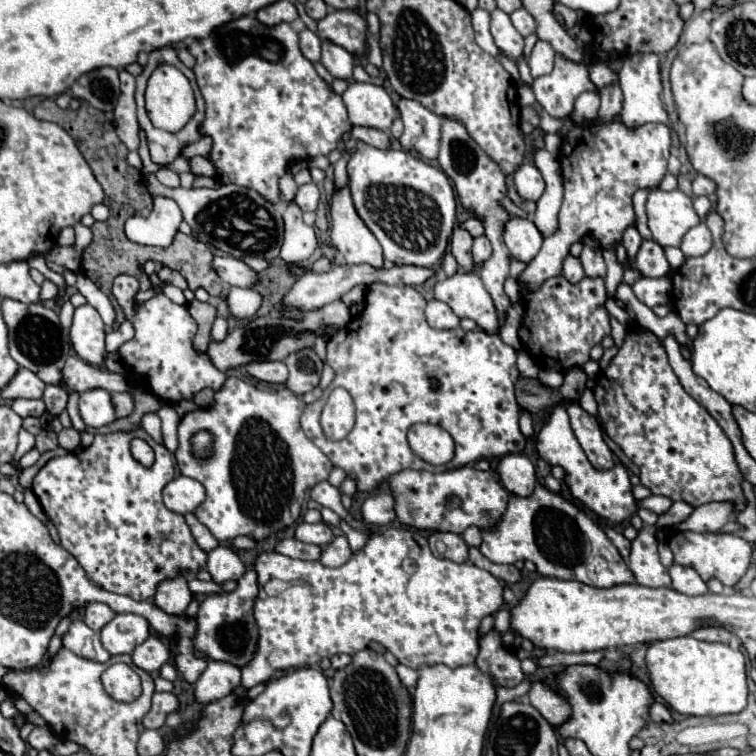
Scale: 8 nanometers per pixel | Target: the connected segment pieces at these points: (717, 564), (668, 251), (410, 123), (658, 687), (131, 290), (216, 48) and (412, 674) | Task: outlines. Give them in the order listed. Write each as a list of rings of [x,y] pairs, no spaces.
[[[676,532],[670,540],[668,546],[674,554],[674,562],[680,566],[690,566],[694,568],[704,582],[710,578],[718,578],[724,586],[736,586],[736,582],[746,574],[750,566],[750,556],[752,556],[752,546],[742,540],[736,534],[712,534],[712,532]]]
[[[664,248],[664,254],[666,254],[666,260],[672,266],[672,270],[678,270],[682,266],[682,262],[686,260],[686,256],[682,254],[680,248]]]
[[[406,98],[400,100],[398,110],[404,122],[404,132],[400,136],[402,148],[416,150],[426,160],[436,160],[440,148],[442,118],[426,110],[422,104]]]
[[[692,636],[652,642],[646,652],[646,668],[652,688],[672,710],[684,716],[722,716],[746,708],[746,660],[728,644],[700,642]]]
[[[122,274],[114,280],[112,294],[116,296],[126,318],[134,324],[134,330],[136,330],[136,336],[120,348],[122,360],[130,368],[132,382],[136,386],[144,384],[166,404],[174,404],[182,398],[190,400],[196,392],[200,392],[206,386],[210,386],[212,390],[220,390],[220,386],[226,380],[226,374],[216,370],[210,358],[194,352],[192,338],[198,326],[194,318],[188,314],[186,306],[174,304],[164,294],[156,294],[148,302],[144,302],[138,308],[138,312],[134,312],[132,304],[134,304],[136,292],[138,292],[138,280],[134,276]]]
[[[252,16],[252,32],[250,32],[250,40],[246,40],[248,34],[244,34],[246,30],[242,30],[242,34],[230,34],[230,28],[224,32],[220,30],[216,36],[206,36],[202,40],[194,40],[192,46],[190,46],[190,52],[192,56],[196,58],[196,64],[194,64],[194,74],[196,74],[196,82],[198,82],[198,88],[206,100],[206,118],[200,126],[200,134],[202,136],[210,136],[212,138],[212,150],[208,154],[208,160],[216,166],[216,178],[222,182],[222,184],[238,184],[238,186],[246,186],[246,188],[252,188],[252,190],[258,190],[258,194],[262,194],[268,202],[280,202],[280,188],[278,188],[278,180],[288,172],[290,164],[296,160],[308,160],[308,158],[316,158],[316,156],[328,156],[334,148],[336,148],[336,140],[346,134],[346,132],[352,132],[352,124],[348,120],[348,114],[346,114],[346,106],[342,102],[342,98],[338,94],[334,94],[330,90],[330,86],[316,74],[314,66],[310,60],[306,60],[298,48],[298,34],[290,28],[290,24],[278,24],[276,26],[264,26],[260,24],[254,16]]]
[[[398,664],[398,666],[396,666],[396,672],[398,672],[402,684],[404,684],[408,690],[412,690],[412,688],[416,686],[416,682],[418,682],[418,672],[416,672],[414,668],[408,668],[408,666],[404,666],[404,664]]]

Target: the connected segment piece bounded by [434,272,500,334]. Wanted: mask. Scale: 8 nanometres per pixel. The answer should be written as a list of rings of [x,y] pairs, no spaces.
[[[456,272],[452,278],[438,280],[434,296],[446,302],[456,316],[474,320],[484,332],[496,334],[500,330],[496,306],[476,272]]]

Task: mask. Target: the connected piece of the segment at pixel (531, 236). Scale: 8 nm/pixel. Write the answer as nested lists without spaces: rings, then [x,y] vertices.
[[[512,218],[506,222],[504,242],[506,242],[512,258],[528,264],[534,258],[534,254],[538,254],[538,250],[542,246],[542,234],[534,226],[532,220]]]

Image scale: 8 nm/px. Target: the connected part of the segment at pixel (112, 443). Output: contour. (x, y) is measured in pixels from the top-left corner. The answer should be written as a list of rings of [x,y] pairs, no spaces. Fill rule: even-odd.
[[[142,428],[138,430],[132,430],[132,432],[112,432],[112,434],[96,434],[92,446],[84,448],[84,450],[78,450],[78,452],[70,452],[66,456],[58,456],[58,458],[52,458],[36,476],[34,476],[34,482],[32,482],[32,492],[36,494],[36,498],[40,500],[46,516],[52,520],[52,524],[56,526],[58,534],[60,534],[60,542],[62,542],[62,548],[66,548],[78,562],[80,566],[86,570],[86,576],[100,588],[108,590],[108,592],[116,592],[116,594],[124,594],[124,596],[130,596],[134,600],[150,600],[154,594],[156,594],[156,586],[166,580],[166,578],[174,578],[178,572],[182,570],[190,570],[190,572],[198,572],[200,568],[206,566],[206,552],[194,542],[192,534],[190,534],[190,528],[184,520],[184,516],[180,514],[174,514],[170,512],[164,502],[162,502],[162,488],[174,478],[174,460],[172,460],[172,454],[162,446],[162,444],[156,444]],[[134,438],[142,438],[146,440],[152,450],[154,450],[154,464],[152,466],[142,466],[138,460],[134,460],[134,456],[130,454],[130,442]]]

